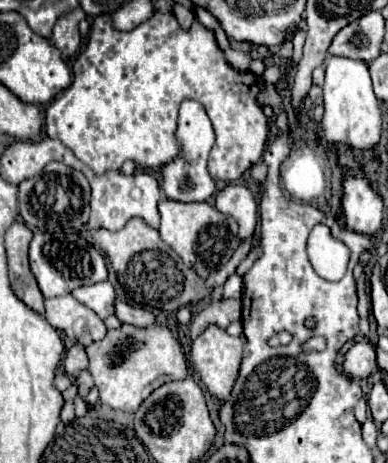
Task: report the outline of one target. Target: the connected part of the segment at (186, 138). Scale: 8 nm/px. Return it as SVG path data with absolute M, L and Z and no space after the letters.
M185 99L181 103L175 137L179 143L179 155L175 159L171 159L167 165L163 165L161 187L169 199L207 201L215 193L215 181L207 173L207 155L215 143L215 133L213 133L211 121L209 121L207 113L203 111L201 103L195 103L193 99Z

